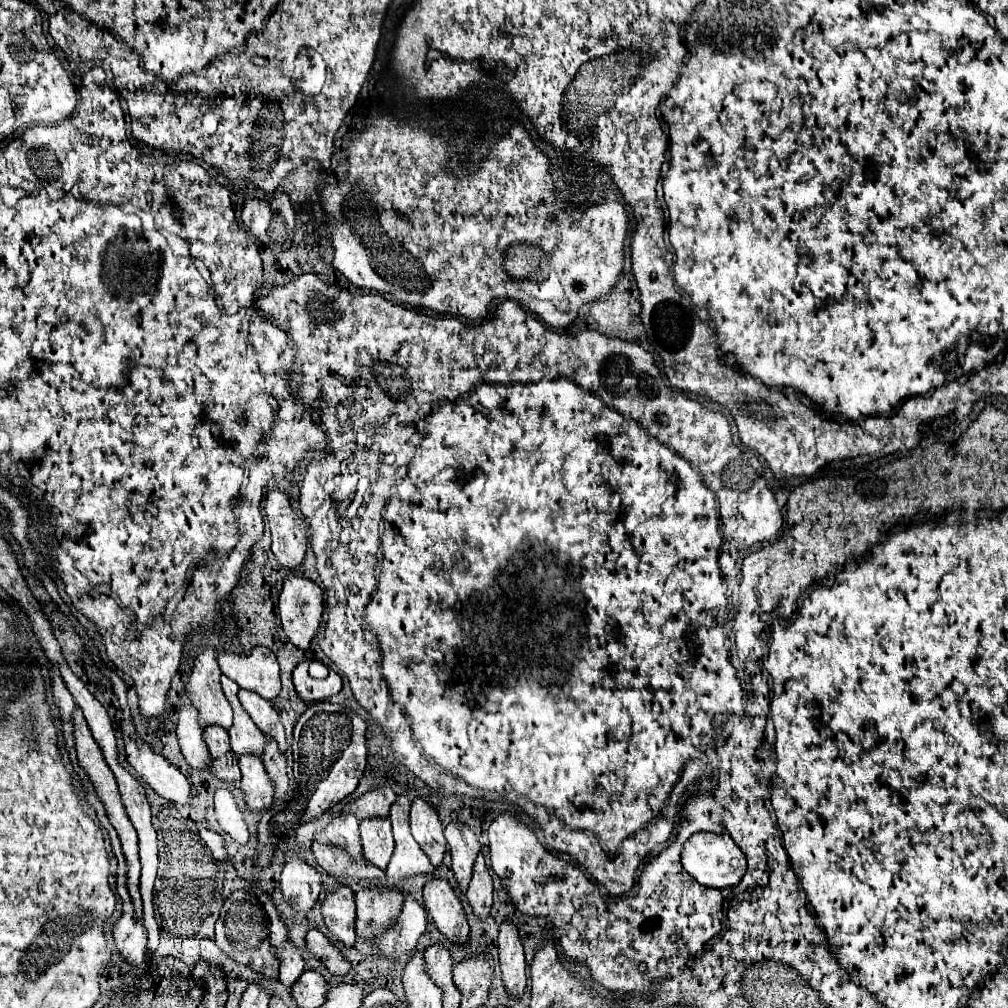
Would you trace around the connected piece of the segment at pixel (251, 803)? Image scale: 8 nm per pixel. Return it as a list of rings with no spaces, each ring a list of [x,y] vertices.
[[[240,755],[238,757],[242,781],[240,789],[244,793],[246,807],[250,811],[264,811],[272,807],[272,781],[266,775],[266,769],[262,765],[260,757],[254,755]]]

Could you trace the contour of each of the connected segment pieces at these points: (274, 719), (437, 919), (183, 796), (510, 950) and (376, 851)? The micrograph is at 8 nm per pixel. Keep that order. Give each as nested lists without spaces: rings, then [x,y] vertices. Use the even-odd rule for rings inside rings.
[[[240,691],[238,697],[240,697],[242,707],[248,711],[248,715],[252,717],[252,721],[258,725],[258,729],[260,729],[266,737],[274,739],[274,741],[278,743],[280,751],[286,753],[288,747],[286,747],[284,727],[282,727],[282,723],[278,721],[278,713],[276,713],[274,705],[272,705],[270,701],[266,701],[266,699],[258,697],[254,691]]]
[[[440,877],[428,879],[424,887],[424,907],[428,919],[444,937],[448,937],[458,947],[468,943],[466,913],[446,879]]]
[[[106,673],[108,679],[112,681],[112,691],[116,693],[118,701],[120,701],[120,709],[122,709],[122,737],[124,737],[124,753],[126,753],[126,761],[134,767],[134,771],[164,799],[172,801],[172,803],[180,803],[180,805],[188,805],[190,803],[190,783],[188,779],[174,767],[170,765],[162,755],[154,753],[138,735],[136,735],[136,729],[132,725],[132,719],[130,719],[130,709],[128,709],[128,703],[126,703],[126,683],[116,675],[116,673]]]
[[[510,921],[502,923],[500,927],[498,953],[500,953],[504,991],[510,997],[522,999],[522,995],[526,993],[526,959],[518,931]]]
[[[366,819],[360,823],[360,835],[362,835],[366,861],[376,865],[378,869],[386,869],[392,857],[392,851],[394,851],[390,821],[388,819]]]

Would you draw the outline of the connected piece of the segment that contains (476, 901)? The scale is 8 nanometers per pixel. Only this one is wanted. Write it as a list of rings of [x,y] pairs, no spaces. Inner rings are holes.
[[[478,855],[478,859],[476,859],[474,875],[472,875],[470,889],[468,889],[466,897],[468,897],[468,903],[476,917],[480,917],[480,919],[488,917],[490,907],[492,907],[492,877],[486,869],[482,855]]]

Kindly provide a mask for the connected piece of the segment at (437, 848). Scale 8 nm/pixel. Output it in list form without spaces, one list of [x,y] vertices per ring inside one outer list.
[[[416,799],[410,811],[410,827],[414,839],[428,855],[432,865],[440,867],[446,853],[446,839],[444,839],[444,827],[438,819],[438,811],[428,801]]]

